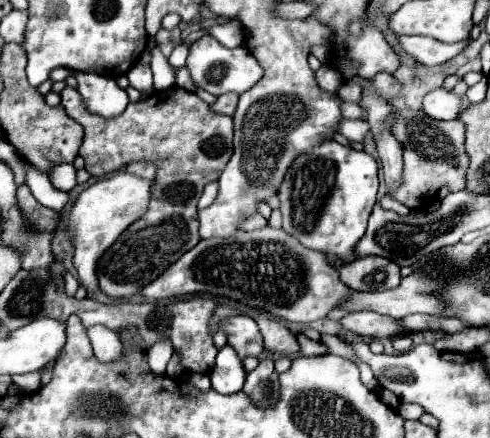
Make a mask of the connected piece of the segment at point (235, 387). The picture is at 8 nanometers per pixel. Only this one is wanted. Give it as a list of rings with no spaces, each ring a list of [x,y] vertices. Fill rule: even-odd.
[[[225,344],[219,354],[217,354],[217,364],[211,370],[211,386],[215,392],[219,394],[237,394],[243,388],[245,382],[245,370],[241,360],[237,358],[235,350],[229,345]]]

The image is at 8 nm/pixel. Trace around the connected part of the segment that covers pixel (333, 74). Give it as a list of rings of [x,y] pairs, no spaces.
[[[321,66],[315,72],[315,78],[317,78],[317,84],[327,92],[337,92],[339,82],[341,82],[341,74],[331,66]]]

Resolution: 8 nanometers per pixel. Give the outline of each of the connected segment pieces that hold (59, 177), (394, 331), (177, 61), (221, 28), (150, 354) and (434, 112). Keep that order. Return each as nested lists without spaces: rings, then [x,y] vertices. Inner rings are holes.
[[[59,164],[51,170],[51,184],[57,188],[57,190],[63,190],[63,192],[69,192],[77,186],[77,180],[75,180],[75,168],[73,164]]]
[[[351,312],[341,320],[341,326],[363,338],[391,338],[405,332],[397,320],[379,316],[375,312]]]
[[[184,42],[177,46],[168,59],[169,64],[176,69],[184,67],[189,54],[189,50],[190,46]]]
[[[229,20],[227,24],[217,24],[209,30],[225,48],[235,48],[243,44],[243,26],[239,20]]]
[[[157,342],[157,346],[151,346],[147,350],[147,362],[149,362],[149,368],[153,374],[157,376],[163,376],[165,374],[165,368],[171,360],[171,346],[169,342]]]
[[[437,88],[423,98],[423,112],[433,120],[455,120],[459,114],[459,96]]]

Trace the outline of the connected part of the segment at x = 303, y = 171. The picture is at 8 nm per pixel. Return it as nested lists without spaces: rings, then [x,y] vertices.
[[[325,140],[317,150],[303,154],[289,168],[281,190],[283,230],[297,238],[305,248],[333,254],[347,262],[353,258],[353,246],[367,228],[367,218],[377,202],[377,162],[367,152]]]

